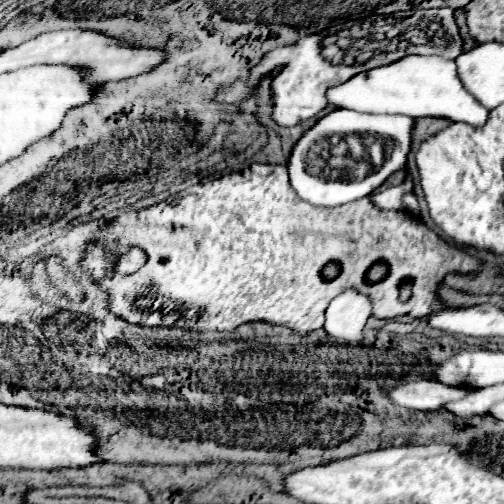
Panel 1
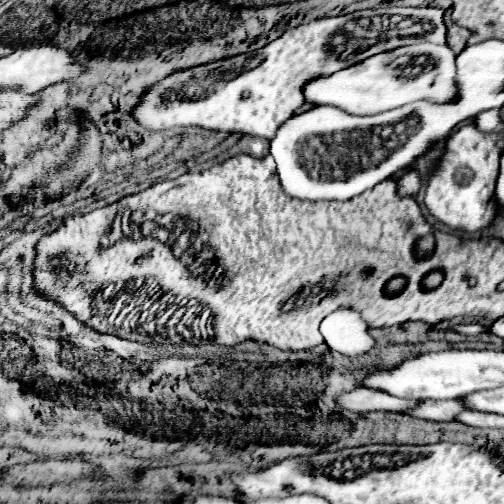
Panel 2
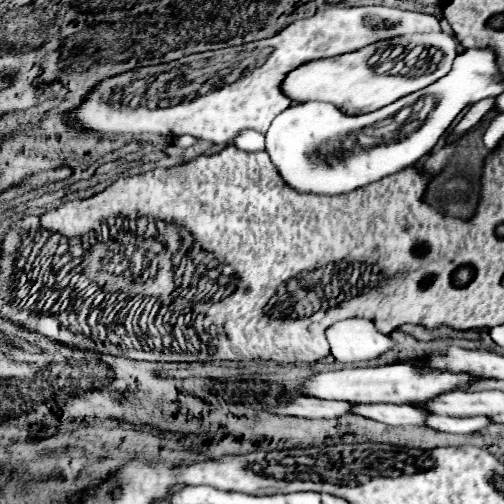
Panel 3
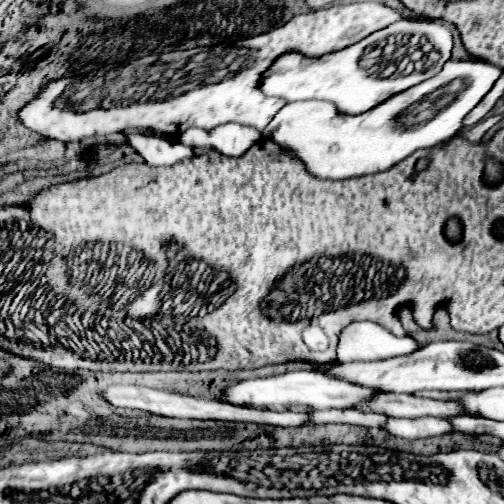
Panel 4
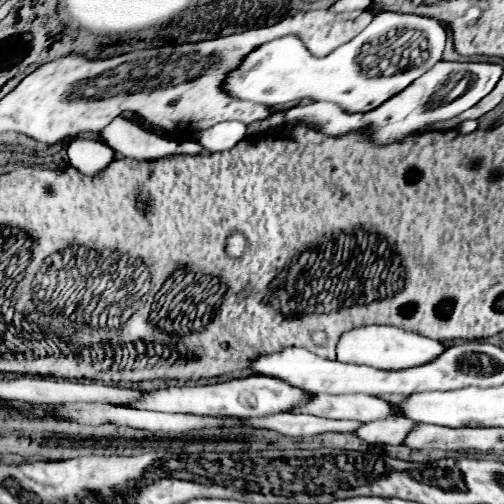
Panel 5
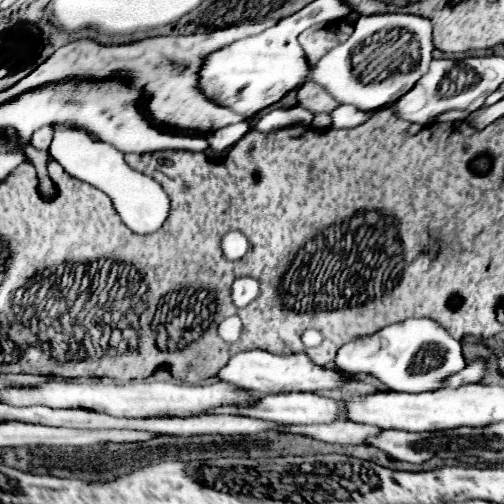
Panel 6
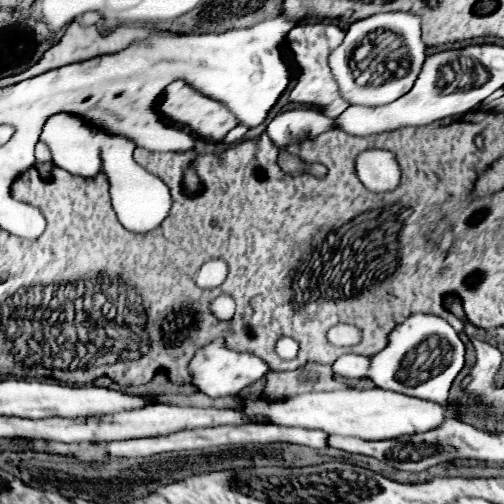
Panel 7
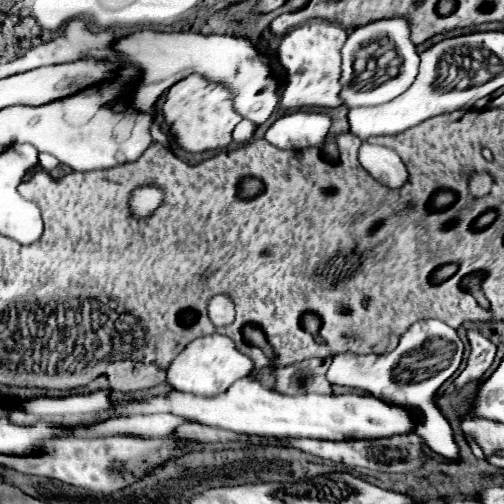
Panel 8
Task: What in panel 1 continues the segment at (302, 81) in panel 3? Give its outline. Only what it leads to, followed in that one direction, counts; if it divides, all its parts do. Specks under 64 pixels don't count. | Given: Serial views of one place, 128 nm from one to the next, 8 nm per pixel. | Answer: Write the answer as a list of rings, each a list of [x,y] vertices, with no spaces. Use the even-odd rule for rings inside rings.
[[[406,56],[390,66],[374,68],[358,74],[348,82],[328,90],[328,102],[338,108],[348,108],[364,114],[404,114],[410,118],[446,118],[470,126],[484,126],[488,108],[484,108],[462,86],[456,64],[440,56]]]

